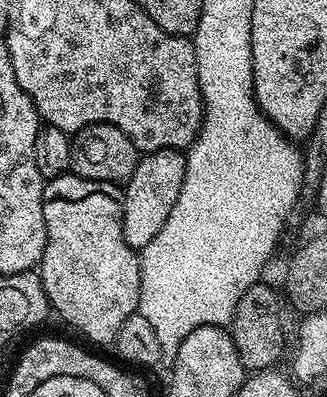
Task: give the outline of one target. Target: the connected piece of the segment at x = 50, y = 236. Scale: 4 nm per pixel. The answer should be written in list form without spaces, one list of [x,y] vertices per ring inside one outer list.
[[[66,174],[45,181],[43,190],[43,222],[47,242],[41,255],[39,275],[49,299],[50,309],[58,312],[77,332],[82,332],[97,344],[112,345],[119,334],[119,326],[137,312],[141,262],[138,253],[123,238],[122,193],[118,185],[95,182],[91,178]]]

